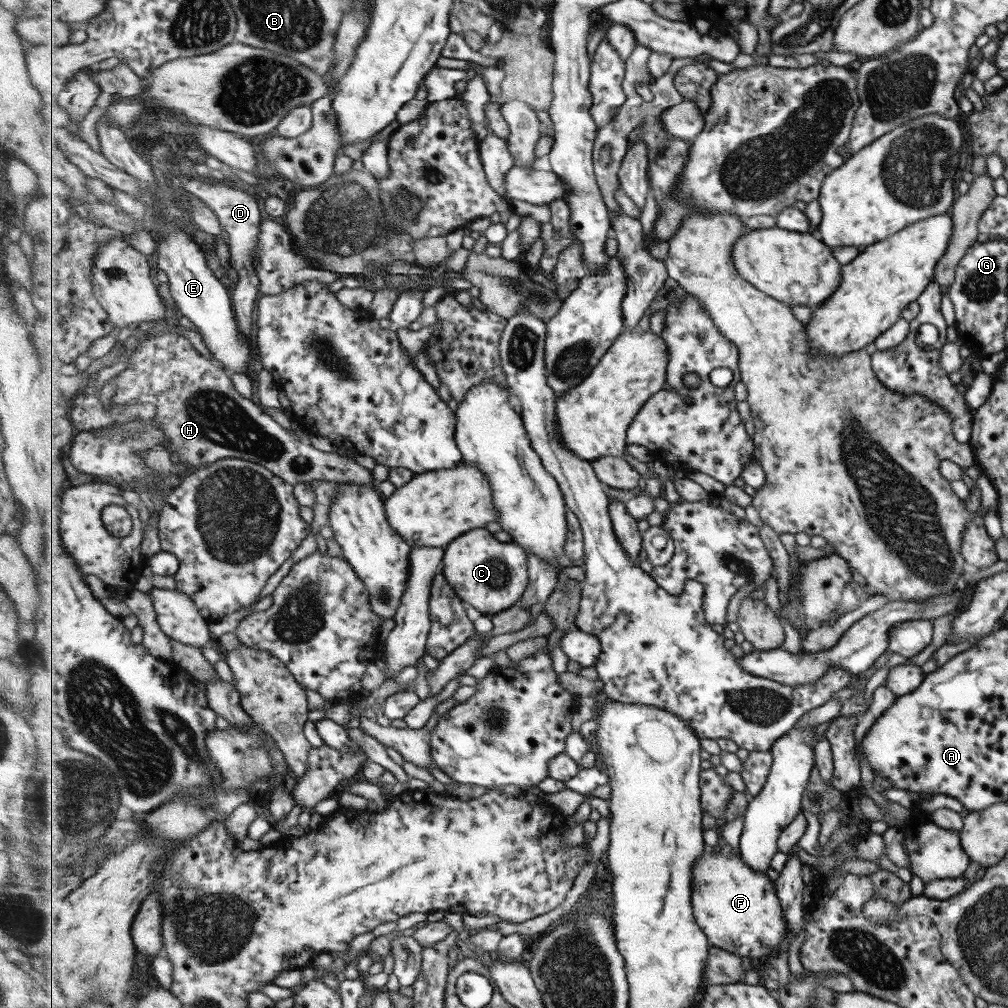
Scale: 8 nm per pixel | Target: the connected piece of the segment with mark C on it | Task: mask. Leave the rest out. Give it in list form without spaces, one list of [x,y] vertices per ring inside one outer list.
[[[486,528],[461,535],[444,549],[441,571],[456,590],[456,594],[482,615],[493,617],[511,608],[523,597],[530,584],[528,552],[520,545],[495,538]]]

